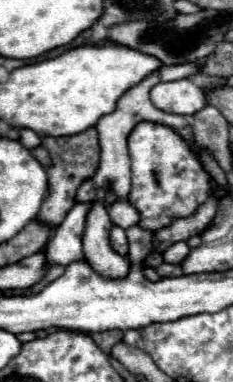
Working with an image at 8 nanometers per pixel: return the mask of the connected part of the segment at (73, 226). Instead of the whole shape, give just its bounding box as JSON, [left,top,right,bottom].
[44,203,90,265]

